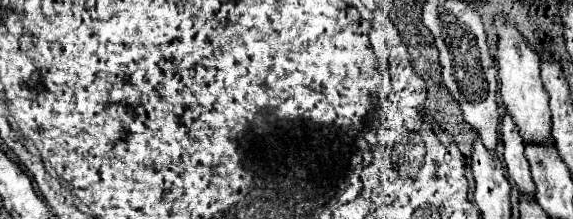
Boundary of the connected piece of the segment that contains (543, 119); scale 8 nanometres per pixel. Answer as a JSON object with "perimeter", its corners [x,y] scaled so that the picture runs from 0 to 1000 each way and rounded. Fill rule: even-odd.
{"perimeter":[[[864,87],[864,123],[871,151],[871,196],[864,260],[871,279],[871,352],[874,352],[874,452],[885,516],[895,534],[895,562],[906,580],[906,616],[916,662],[951,662],[962,671],[962,498],[958,443],[944,379],[944,279],[923,205],[916,205],[909,151],[878,87]]]}

